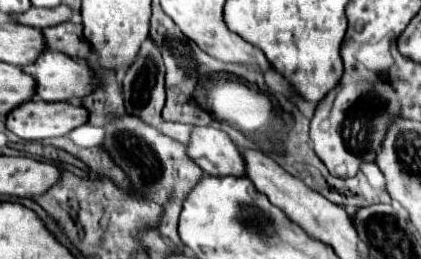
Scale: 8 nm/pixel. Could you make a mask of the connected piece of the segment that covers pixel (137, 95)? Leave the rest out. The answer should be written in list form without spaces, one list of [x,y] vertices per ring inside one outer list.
[[[148,38],[140,52],[138,52],[138,58],[126,68],[126,74],[124,74],[124,102],[126,102],[126,112],[132,114],[132,116],[140,116],[146,124],[158,128],[160,132],[164,132],[166,136],[186,144],[190,142],[190,130],[194,130],[194,126],[188,126],[188,124],[174,124],[174,122],[164,122],[160,112],[162,112],[162,104],[164,104],[164,62],[162,62],[162,54],[160,54],[160,48],[156,46],[156,42],[152,38]]]

